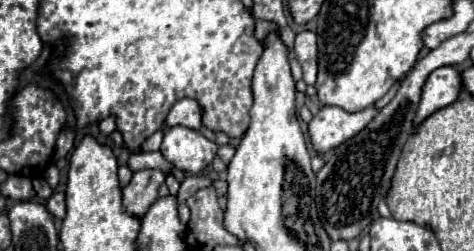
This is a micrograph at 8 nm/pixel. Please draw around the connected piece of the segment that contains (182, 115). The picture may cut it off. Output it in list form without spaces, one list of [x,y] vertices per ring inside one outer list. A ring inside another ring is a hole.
[[[182,98],[182,100],[174,102],[174,106],[170,108],[170,112],[166,116],[166,126],[168,128],[172,128],[172,126],[194,128],[194,130],[200,130],[210,140],[214,140],[214,132],[202,126],[202,122],[200,122],[200,106],[192,98]]]

